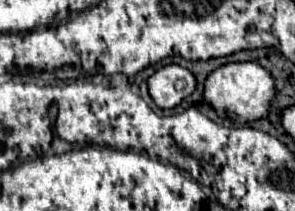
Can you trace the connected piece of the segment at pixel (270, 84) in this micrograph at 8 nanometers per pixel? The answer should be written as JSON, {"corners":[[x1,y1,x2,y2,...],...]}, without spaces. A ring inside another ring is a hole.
{"corners":[[238,62,238,64,224,64,210,72,204,80,204,100,218,112,218,116,228,118,228,110,232,114,232,122,244,124,258,118,264,118,270,110,270,102,274,98,274,80,272,76,254,62]]}

